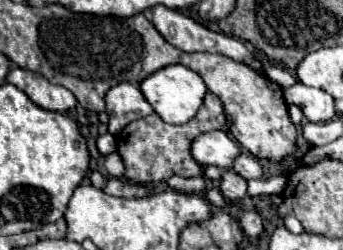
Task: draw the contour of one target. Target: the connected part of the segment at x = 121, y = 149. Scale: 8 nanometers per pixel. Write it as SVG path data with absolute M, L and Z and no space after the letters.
M214 93L206 95L206 101L196 113L196 117L184 125L170 125L162 121L156 113L140 121L132 121L116 135L116 151L120 153L126 167L124 177L132 183L156 183L156 181L166 181L172 175L198 177L202 175L202 167L190 157L190 141L198 133L212 131L212 129L228 131L228 127L230 121L224 117L222 103Z

